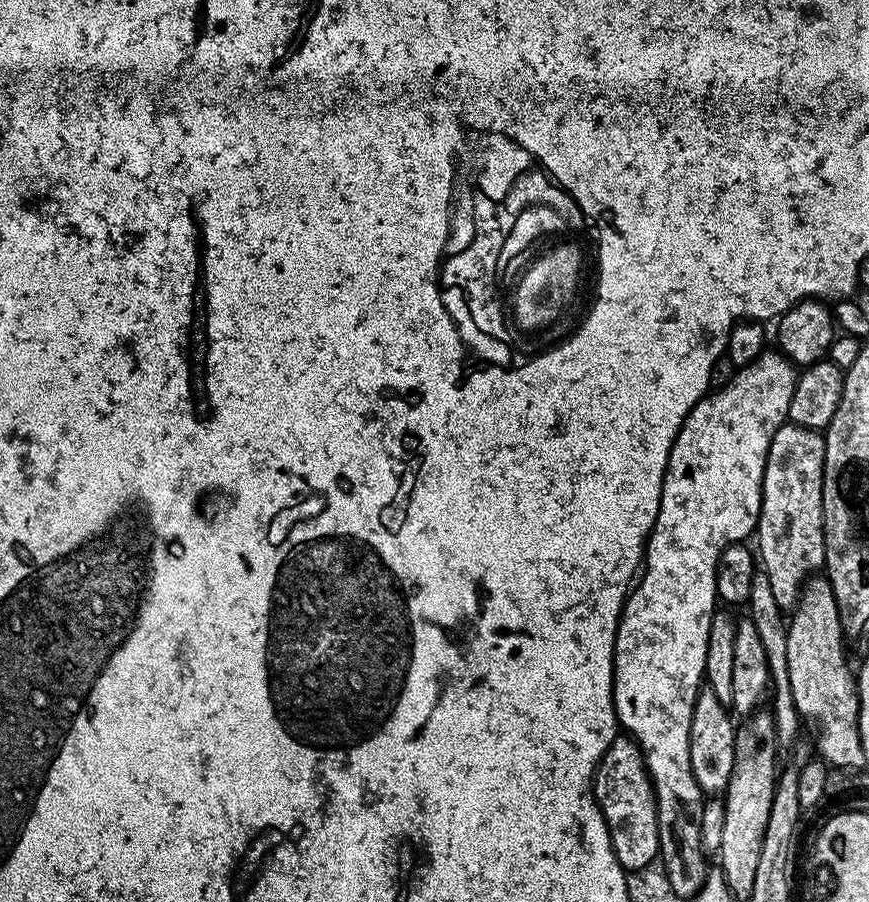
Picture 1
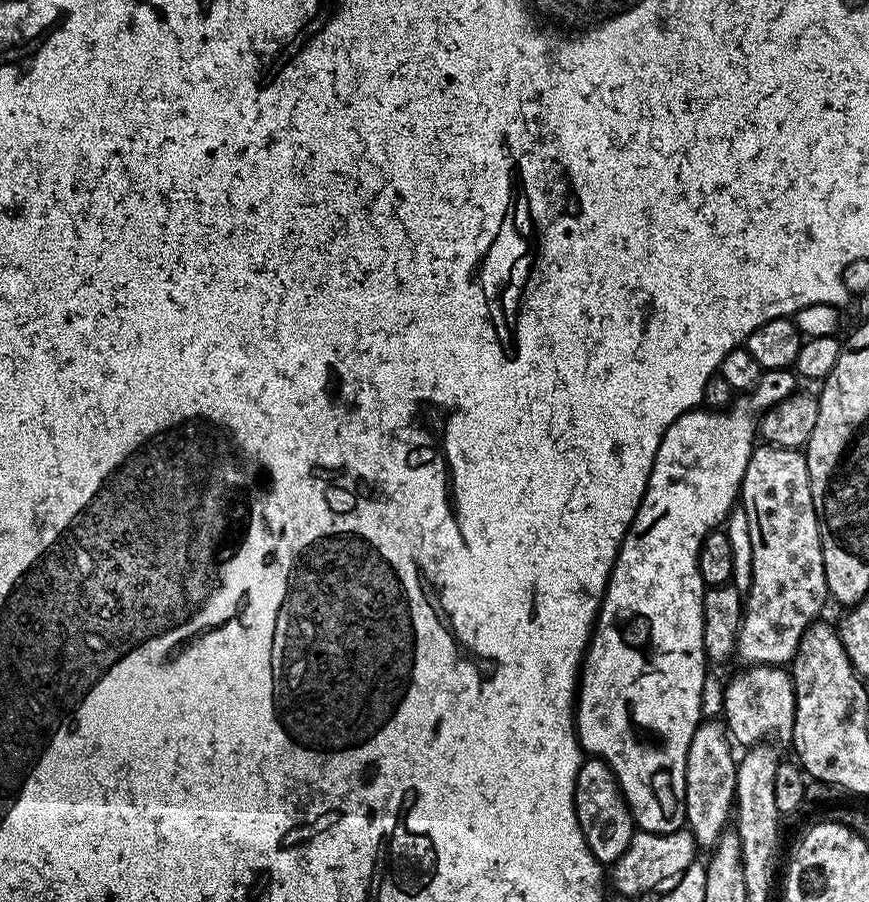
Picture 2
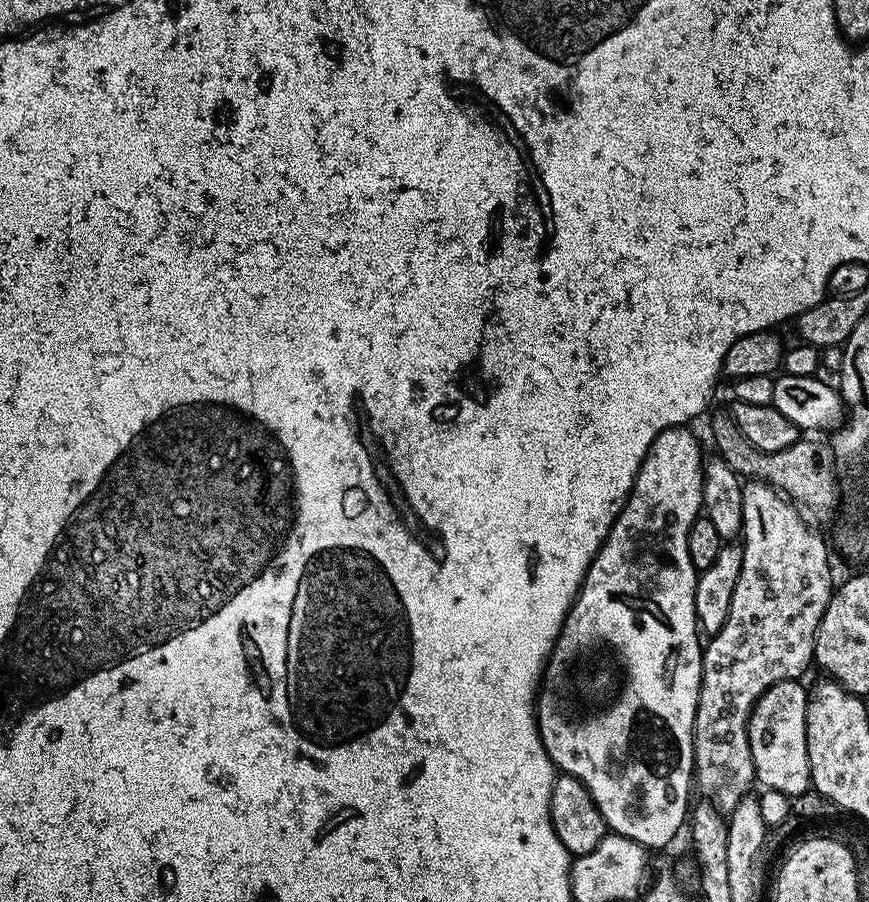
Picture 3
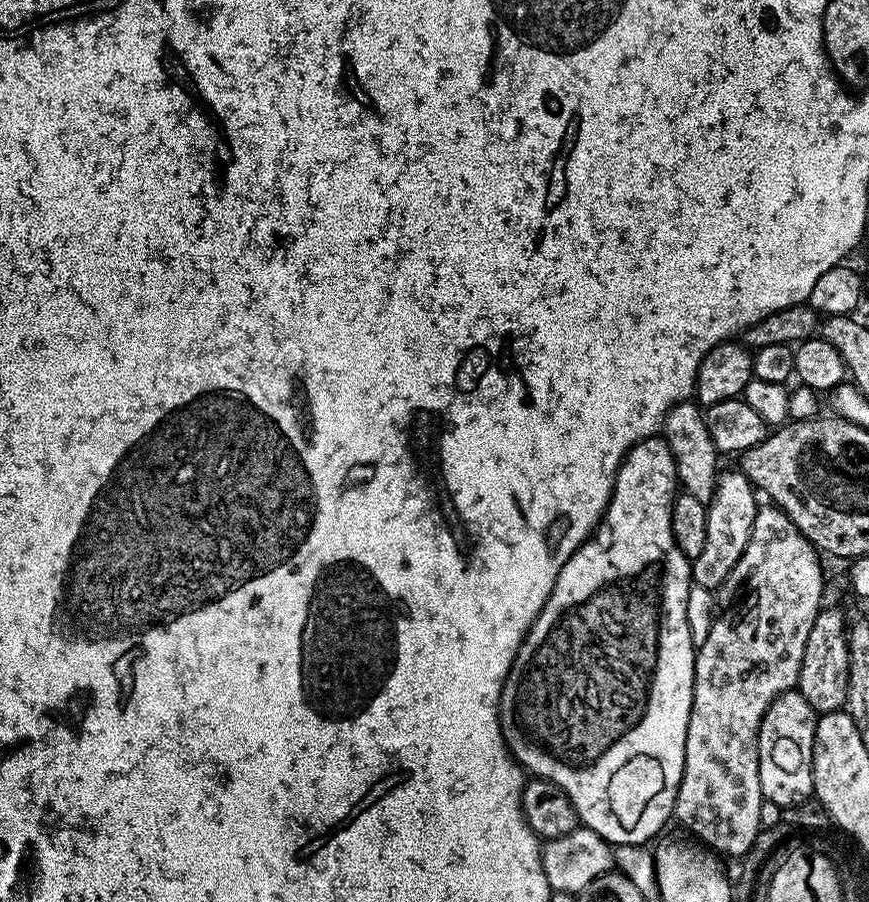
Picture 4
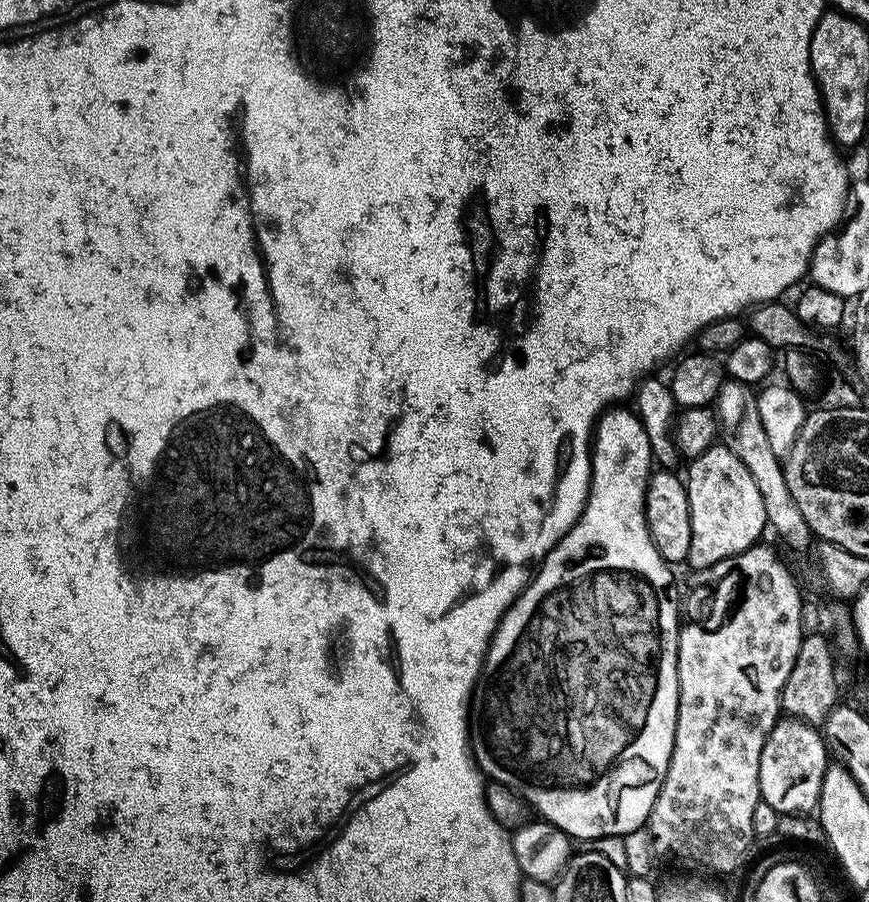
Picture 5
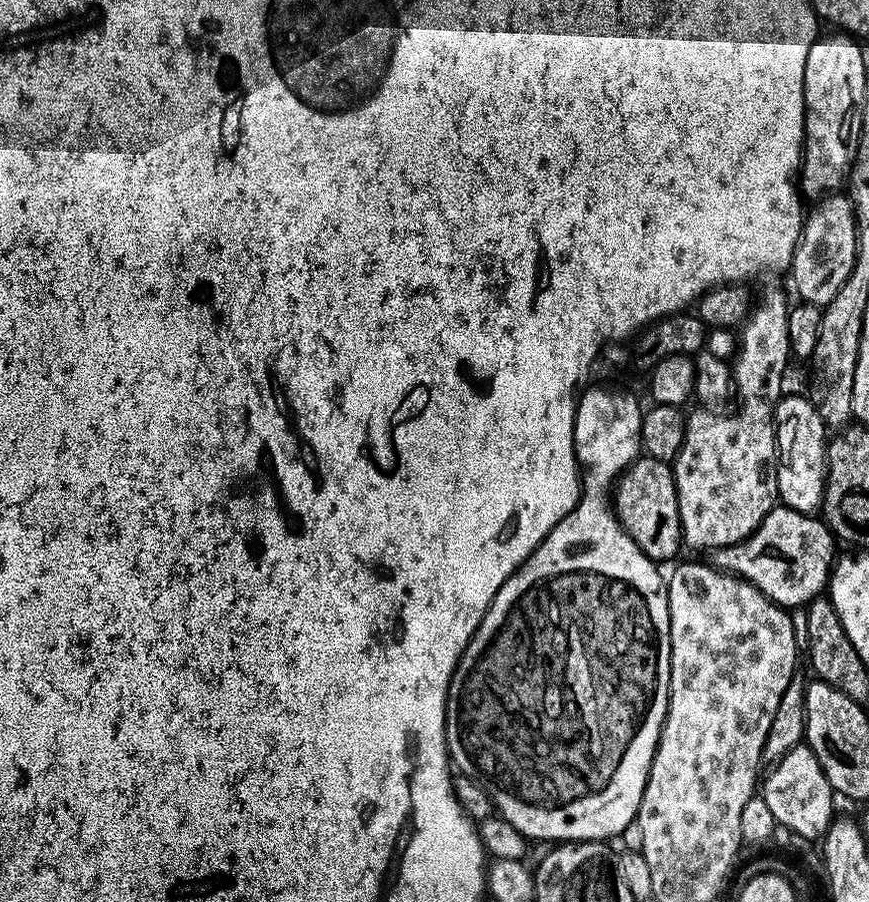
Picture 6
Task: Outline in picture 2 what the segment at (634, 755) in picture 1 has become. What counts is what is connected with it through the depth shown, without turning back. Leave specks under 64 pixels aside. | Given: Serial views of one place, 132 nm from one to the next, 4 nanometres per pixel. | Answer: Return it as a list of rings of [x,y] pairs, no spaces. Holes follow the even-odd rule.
[[[588,758],[581,763],[580,772],[576,775],[576,810],[580,818],[580,829],[601,865],[612,866],[630,846],[634,833],[632,810],[624,800],[624,794],[616,782],[616,775],[607,764]]]

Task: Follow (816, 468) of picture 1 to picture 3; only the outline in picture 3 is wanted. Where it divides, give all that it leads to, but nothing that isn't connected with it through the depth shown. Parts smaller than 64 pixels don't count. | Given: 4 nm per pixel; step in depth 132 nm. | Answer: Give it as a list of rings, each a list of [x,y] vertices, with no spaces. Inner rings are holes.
[[[748,480],[743,485],[742,574],[738,574],[738,586],[734,586],[734,599],[730,601],[726,626],[722,626],[720,633],[711,637],[703,649],[704,673],[692,731],[695,787],[698,792],[700,788],[699,795],[709,800],[722,814],[734,811],[738,802],[753,791],[756,771],[750,754],[748,720],[758,698],[778,682],[800,680],[808,664],[810,668],[814,660],[812,651],[818,622],[822,622],[822,614],[834,591],[828,548],[823,538],[800,517],[799,511],[801,509],[793,501],[763,480]]]

